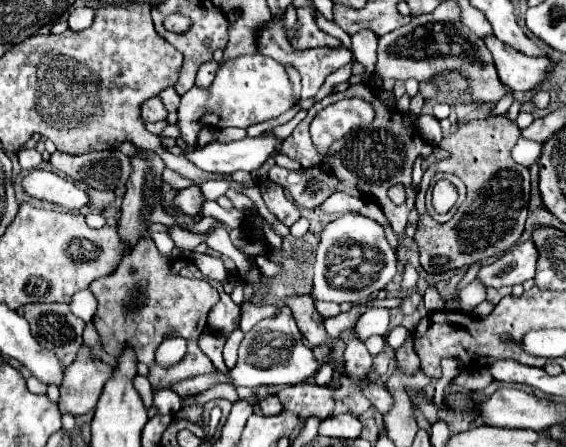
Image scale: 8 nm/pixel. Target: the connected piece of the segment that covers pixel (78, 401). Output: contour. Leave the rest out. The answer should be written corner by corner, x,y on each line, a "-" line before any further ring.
81,347
77,359
65,369
61,401
59,401
61,413
67,411
77,417
91,411
107,379
111,379
113,369
115,369
113,365
95,359
91,355
91,347

